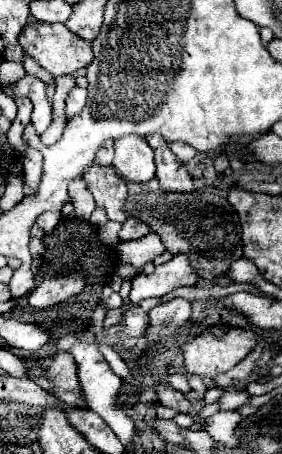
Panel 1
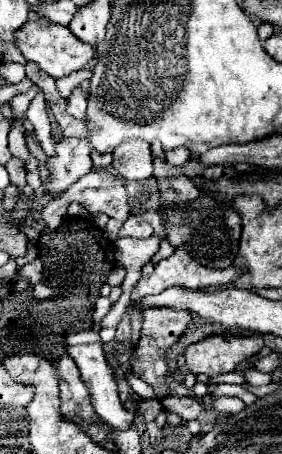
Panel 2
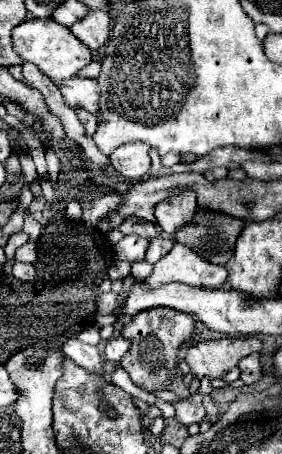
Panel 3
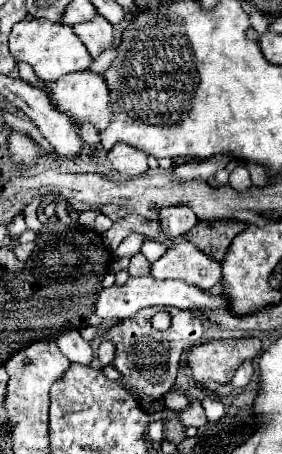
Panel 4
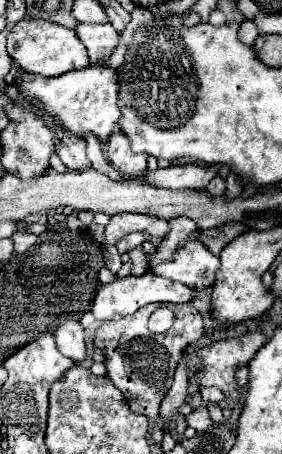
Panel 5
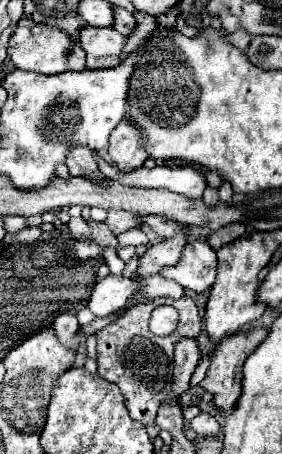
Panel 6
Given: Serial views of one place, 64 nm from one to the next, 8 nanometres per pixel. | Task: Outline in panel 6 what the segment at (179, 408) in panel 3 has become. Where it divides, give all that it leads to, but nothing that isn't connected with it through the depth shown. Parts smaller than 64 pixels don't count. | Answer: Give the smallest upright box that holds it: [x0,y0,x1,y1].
[190,412,220,436]

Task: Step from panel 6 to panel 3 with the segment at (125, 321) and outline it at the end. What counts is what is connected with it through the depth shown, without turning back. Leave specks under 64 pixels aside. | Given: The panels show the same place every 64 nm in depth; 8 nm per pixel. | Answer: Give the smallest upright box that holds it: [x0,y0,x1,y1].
[120,308,196,392]

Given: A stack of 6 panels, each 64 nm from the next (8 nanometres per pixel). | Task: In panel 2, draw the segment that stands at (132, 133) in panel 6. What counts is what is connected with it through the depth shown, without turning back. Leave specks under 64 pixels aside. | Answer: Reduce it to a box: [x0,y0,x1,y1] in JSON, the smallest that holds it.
[114,140,152,180]

